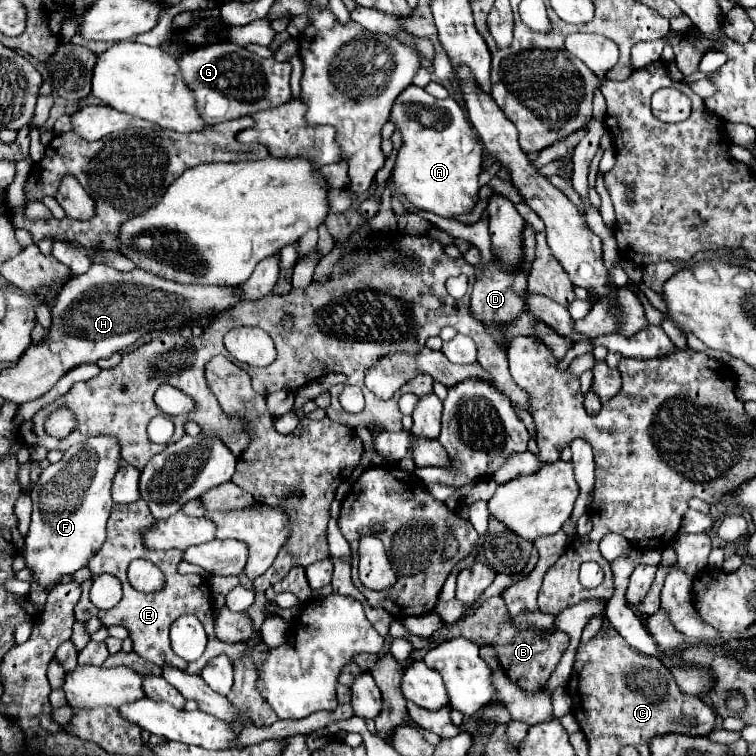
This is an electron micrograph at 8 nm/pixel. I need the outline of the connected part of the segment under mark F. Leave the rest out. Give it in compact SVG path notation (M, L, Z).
M97 435L89 443L73 445L65 451L59 463L51 463L33 485L31 527L25 537L25 567L31 571L31 581L49 591L57 587L61 577L73 575L89 563L89 557L105 543L105 525L111 501L111 481L121 461L117 437Z

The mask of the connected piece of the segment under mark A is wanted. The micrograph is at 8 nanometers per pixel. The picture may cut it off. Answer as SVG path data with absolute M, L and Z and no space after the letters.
M409 85L397 97L391 119L401 129L403 147L399 149L389 187L417 207L447 219L471 213L479 201L483 145L457 101L451 97L441 101L421 87Z

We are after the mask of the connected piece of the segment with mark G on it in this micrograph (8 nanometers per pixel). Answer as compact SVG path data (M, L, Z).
M217 43L193 51L185 51L179 59L185 83L197 97L197 111L209 123L217 125L227 119L253 115L261 109L271 109L291 101L289 77L291 63L279 63L273 57L263 59L235 43Z

